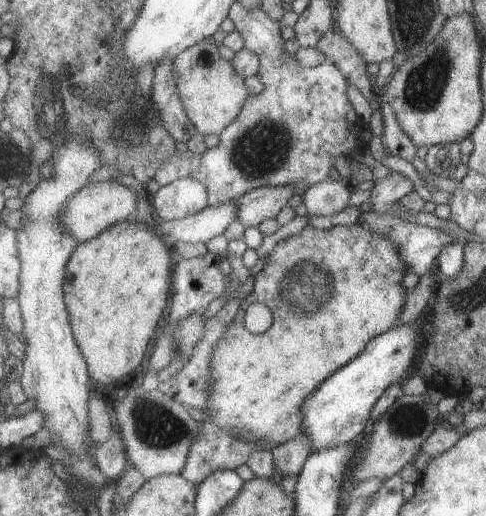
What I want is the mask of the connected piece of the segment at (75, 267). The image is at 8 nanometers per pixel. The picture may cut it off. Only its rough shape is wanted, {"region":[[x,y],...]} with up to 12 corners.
{"region":[[124,219],[79,243],[65,295],[95,388],[144,357],[174,250]]}

